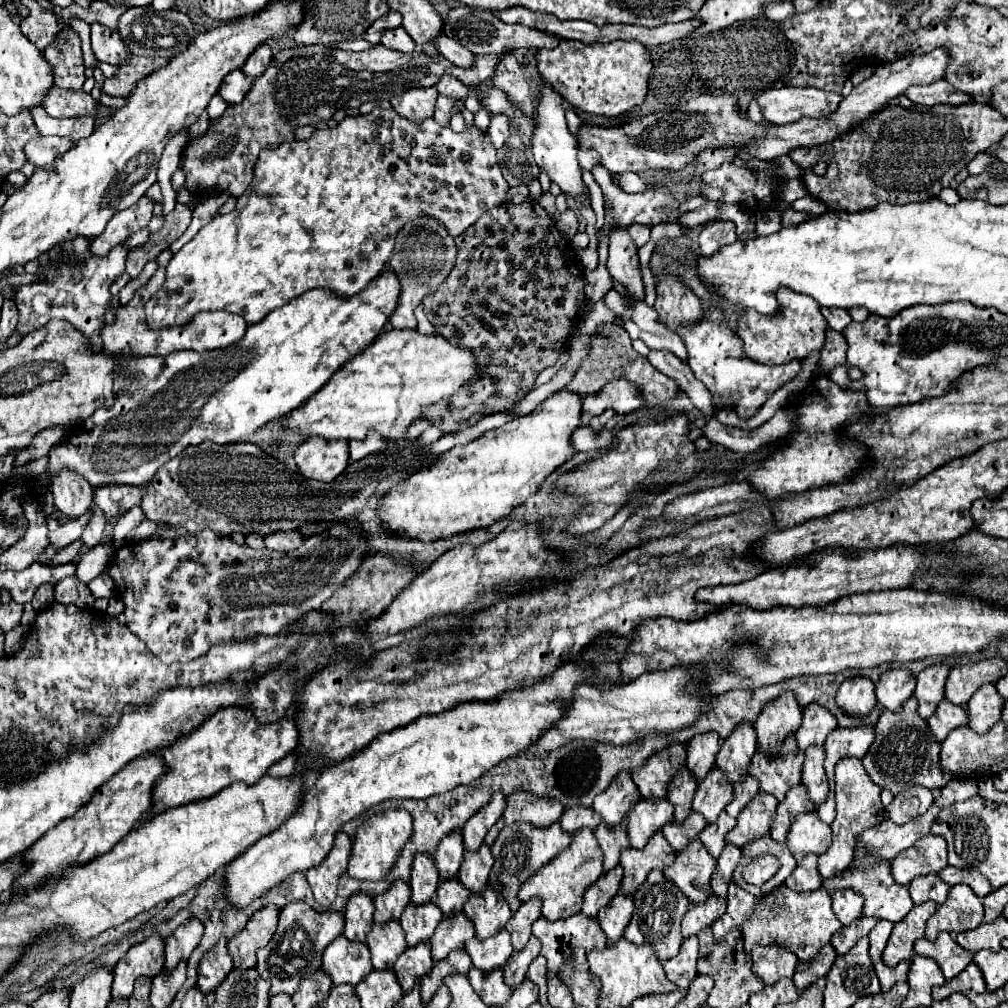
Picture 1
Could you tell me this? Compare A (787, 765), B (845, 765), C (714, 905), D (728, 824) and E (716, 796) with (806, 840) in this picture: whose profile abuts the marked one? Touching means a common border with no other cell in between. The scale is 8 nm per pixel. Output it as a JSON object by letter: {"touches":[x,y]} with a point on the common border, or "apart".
{"A":"apart","B":{"touches":[830,841]},"C":"apart","D":"apart","E":"apart"}

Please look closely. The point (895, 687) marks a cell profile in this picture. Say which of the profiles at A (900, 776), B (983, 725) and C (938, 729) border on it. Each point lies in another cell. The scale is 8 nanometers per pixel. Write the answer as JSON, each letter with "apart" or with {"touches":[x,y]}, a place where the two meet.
{"A":{"touches":[901,707]},"B":"apart","C":"apart"}

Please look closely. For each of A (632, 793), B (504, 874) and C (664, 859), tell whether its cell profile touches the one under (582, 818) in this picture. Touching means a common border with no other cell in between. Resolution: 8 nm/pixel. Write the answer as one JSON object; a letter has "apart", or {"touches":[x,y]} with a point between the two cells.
{"A":{"touches":[596,813]},"B":{"touches":[563,830]},"C":"apart"}

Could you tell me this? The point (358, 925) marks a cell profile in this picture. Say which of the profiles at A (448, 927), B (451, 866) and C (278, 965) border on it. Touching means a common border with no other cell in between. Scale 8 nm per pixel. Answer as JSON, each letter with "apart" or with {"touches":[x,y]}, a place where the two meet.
{"A":"apart","B":"apart","C":{"touches":[344,922]}}

